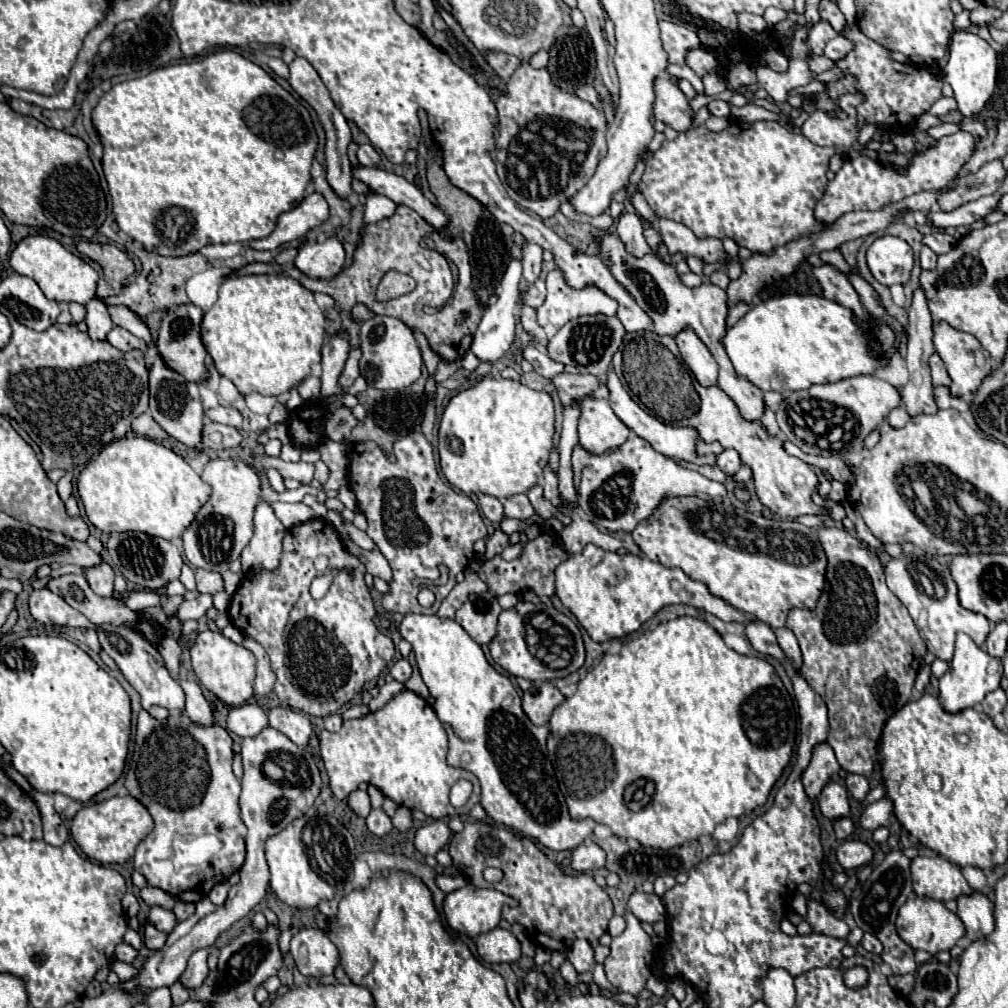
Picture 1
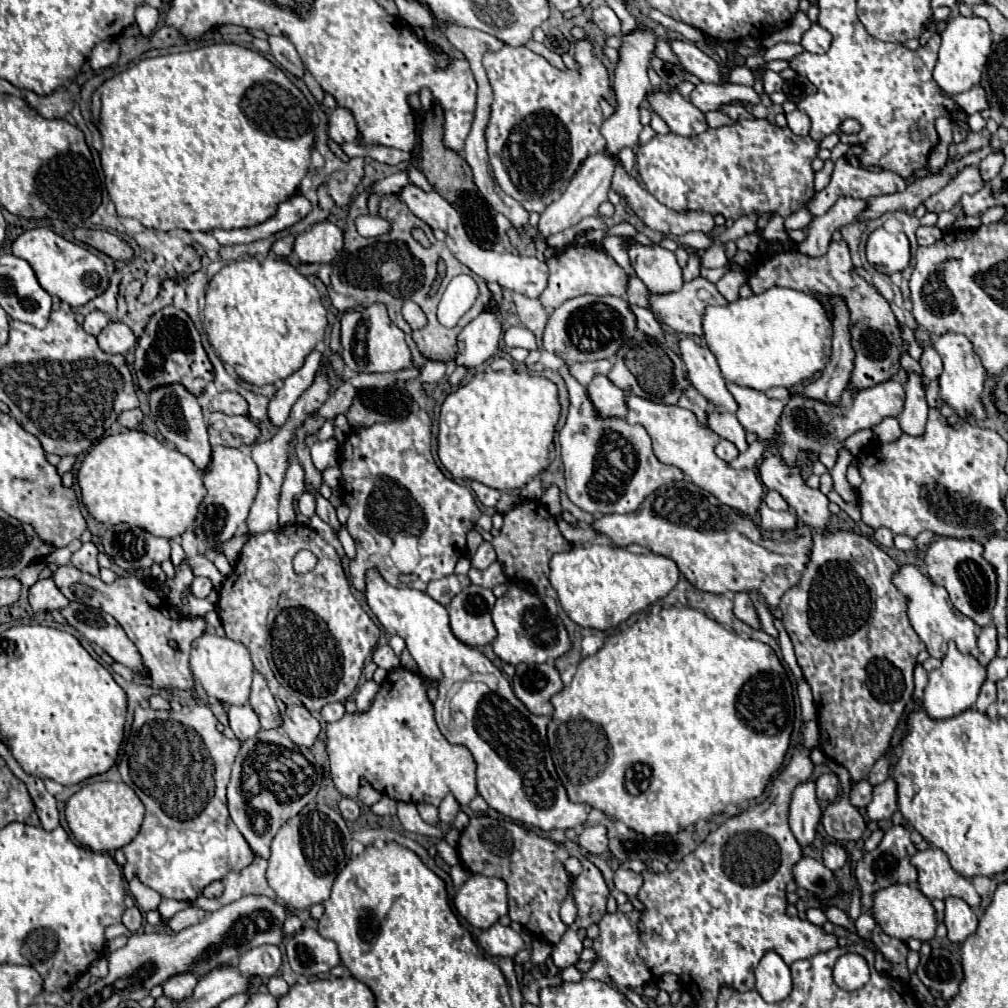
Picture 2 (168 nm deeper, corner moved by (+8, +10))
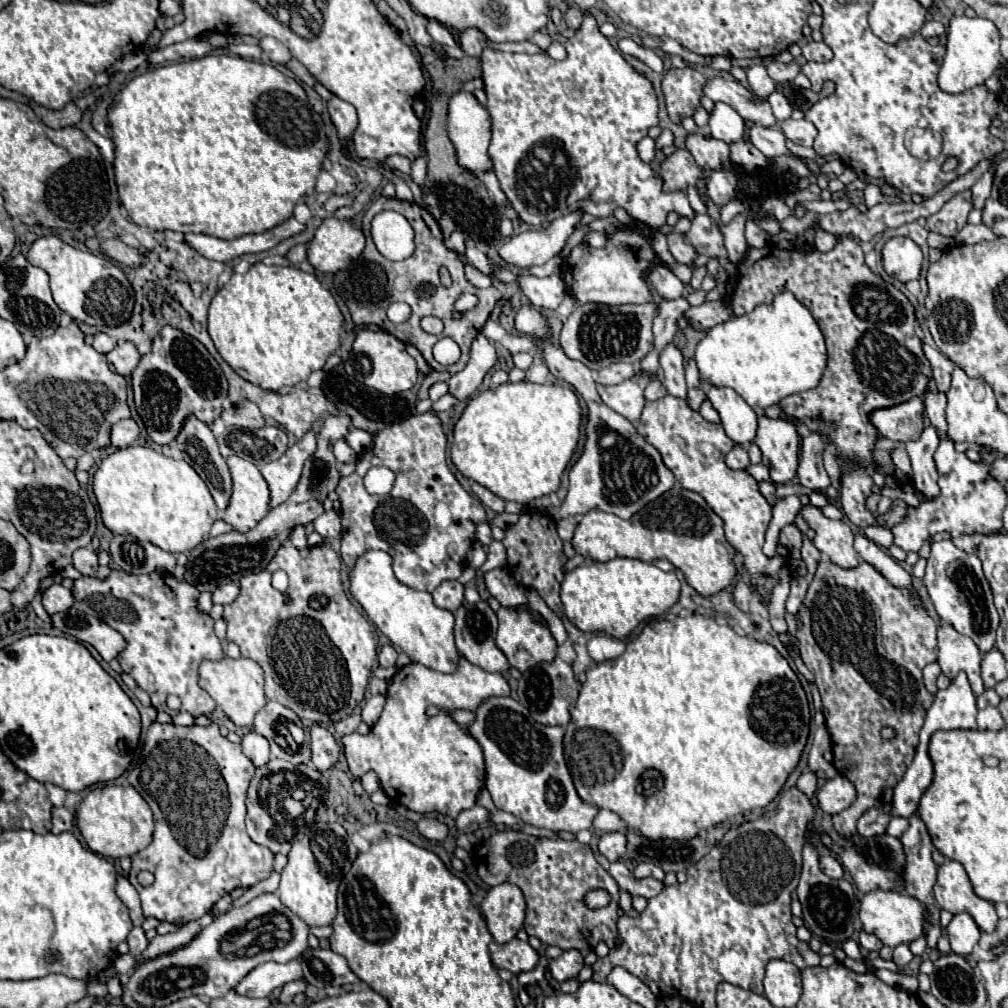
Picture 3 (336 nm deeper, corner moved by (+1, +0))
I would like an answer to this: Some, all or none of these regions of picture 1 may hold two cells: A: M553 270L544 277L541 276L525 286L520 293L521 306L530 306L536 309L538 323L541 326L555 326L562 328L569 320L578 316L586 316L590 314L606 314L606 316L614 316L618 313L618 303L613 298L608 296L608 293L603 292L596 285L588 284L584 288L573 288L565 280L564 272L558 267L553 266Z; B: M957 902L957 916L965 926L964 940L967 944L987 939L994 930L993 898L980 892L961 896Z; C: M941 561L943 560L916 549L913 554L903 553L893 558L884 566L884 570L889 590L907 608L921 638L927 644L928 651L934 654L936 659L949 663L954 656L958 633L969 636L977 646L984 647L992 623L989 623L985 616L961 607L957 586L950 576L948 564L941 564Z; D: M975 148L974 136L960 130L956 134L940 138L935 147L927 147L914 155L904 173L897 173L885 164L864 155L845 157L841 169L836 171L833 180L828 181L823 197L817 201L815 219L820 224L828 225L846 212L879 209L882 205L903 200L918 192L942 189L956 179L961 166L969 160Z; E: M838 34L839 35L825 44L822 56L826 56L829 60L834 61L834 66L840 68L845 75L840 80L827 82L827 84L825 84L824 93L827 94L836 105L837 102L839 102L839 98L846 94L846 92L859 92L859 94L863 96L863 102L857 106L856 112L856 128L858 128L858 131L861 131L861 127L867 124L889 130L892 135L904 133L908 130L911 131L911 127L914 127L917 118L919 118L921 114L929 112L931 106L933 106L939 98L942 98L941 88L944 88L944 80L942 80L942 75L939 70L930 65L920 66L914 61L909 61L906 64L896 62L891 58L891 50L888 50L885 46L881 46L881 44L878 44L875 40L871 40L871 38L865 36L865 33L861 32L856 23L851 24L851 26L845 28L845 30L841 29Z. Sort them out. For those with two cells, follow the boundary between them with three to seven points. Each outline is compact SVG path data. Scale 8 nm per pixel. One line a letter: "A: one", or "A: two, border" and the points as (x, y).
A: two, border (544, 276), (545, 298), (536, 309)
B: one
C: one
D: one
E: two, border (839, 35), (844, 36), (853, 47), (843, 57), (834, 61)

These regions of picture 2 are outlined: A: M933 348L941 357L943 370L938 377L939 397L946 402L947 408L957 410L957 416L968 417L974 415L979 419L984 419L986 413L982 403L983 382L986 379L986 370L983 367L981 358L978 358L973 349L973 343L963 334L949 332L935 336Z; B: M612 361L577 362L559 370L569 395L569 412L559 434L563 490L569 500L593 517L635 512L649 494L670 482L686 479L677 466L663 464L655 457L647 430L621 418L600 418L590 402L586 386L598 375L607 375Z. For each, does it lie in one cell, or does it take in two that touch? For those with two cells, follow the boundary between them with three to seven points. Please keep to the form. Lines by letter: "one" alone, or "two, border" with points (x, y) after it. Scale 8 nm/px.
A: one
B: two, border (567, 366), (567, 370), (585, 387)

